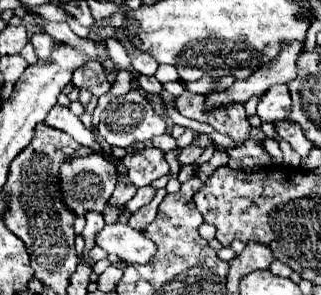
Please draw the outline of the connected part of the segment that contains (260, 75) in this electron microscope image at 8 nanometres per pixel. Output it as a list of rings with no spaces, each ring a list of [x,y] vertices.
[[[283,42],[277,58],[265,62],[257,72],[245,80],[237,80],[227,92],[207,96],[207,108],[227,106],[227,102],[247,102],[253,96],[261,96],[273,84],[289,84],[297,76],[297,58],[305,42]]]

